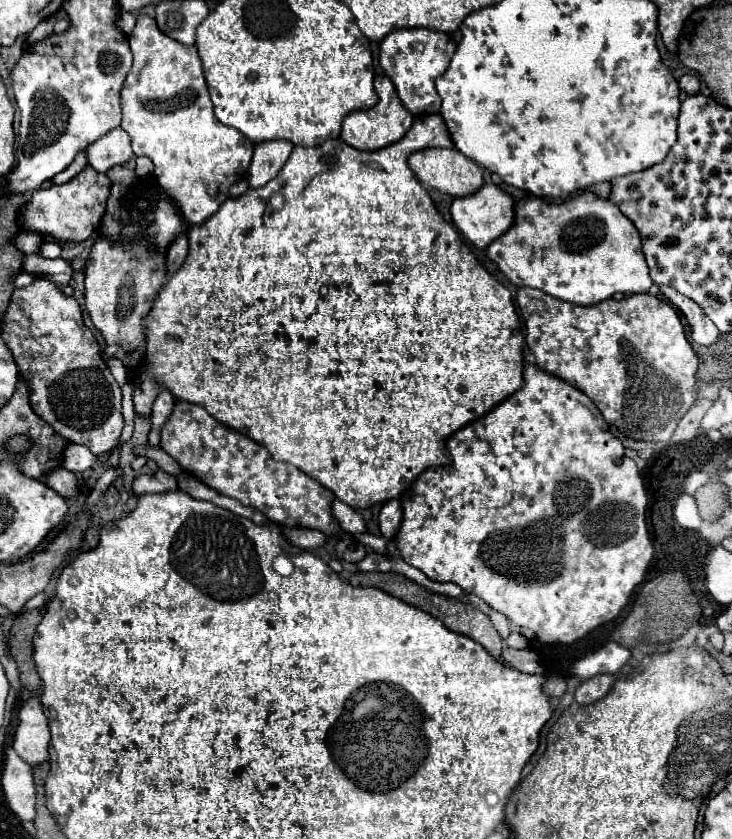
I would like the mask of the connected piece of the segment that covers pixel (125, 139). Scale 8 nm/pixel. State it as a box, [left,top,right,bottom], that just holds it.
[86,128,134,172]

